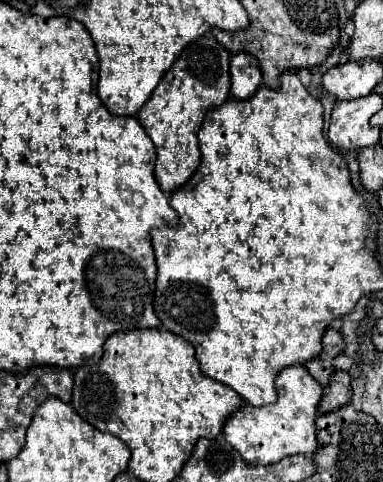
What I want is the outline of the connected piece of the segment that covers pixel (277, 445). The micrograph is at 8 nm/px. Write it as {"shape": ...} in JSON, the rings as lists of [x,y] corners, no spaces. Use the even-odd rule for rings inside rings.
{"shape":[[[289,365],[279,371],[275,379],[277,389],[277,401],[265,407],[253,407],[249,403],[243,403],[241,409],[237,409],[223,425],[223,437],[227,443],[231,443],[233,449],[237,449],[243,457],[243,461],[251,465],[271,465],[287,455],[313,455],[317,447],[315,439],[315,417],[317,417],[317,403],[319,395],[323,395],[323,389],[311,375],[307,375],[307,369],[303,365]]]}

